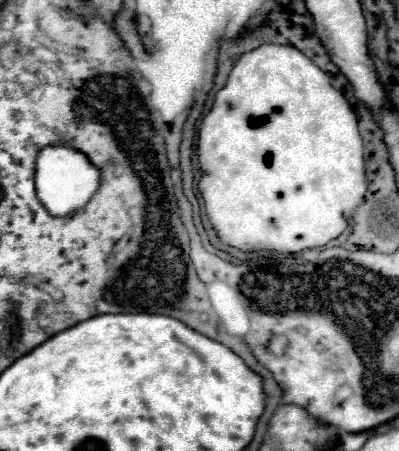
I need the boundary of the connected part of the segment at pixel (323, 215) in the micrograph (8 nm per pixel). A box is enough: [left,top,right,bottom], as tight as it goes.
[198,43,366,253]

